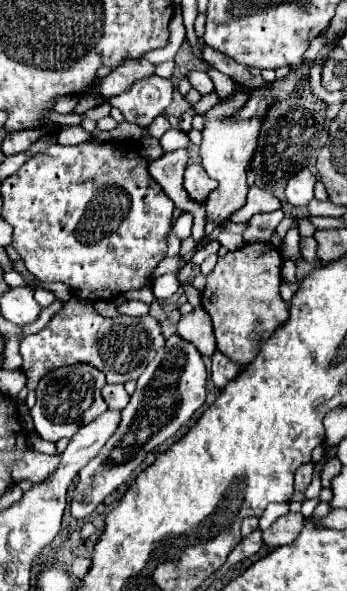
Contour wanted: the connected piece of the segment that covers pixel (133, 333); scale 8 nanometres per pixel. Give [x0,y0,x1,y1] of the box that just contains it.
[22,297,164,389]

